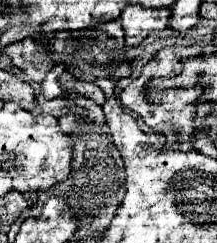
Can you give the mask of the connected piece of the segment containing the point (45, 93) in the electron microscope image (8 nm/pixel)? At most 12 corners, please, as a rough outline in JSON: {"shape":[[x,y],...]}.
{"shape":[[55,65],[40,86],[45,100],[63,94],[59,78],[65,71],[62,65]]}

